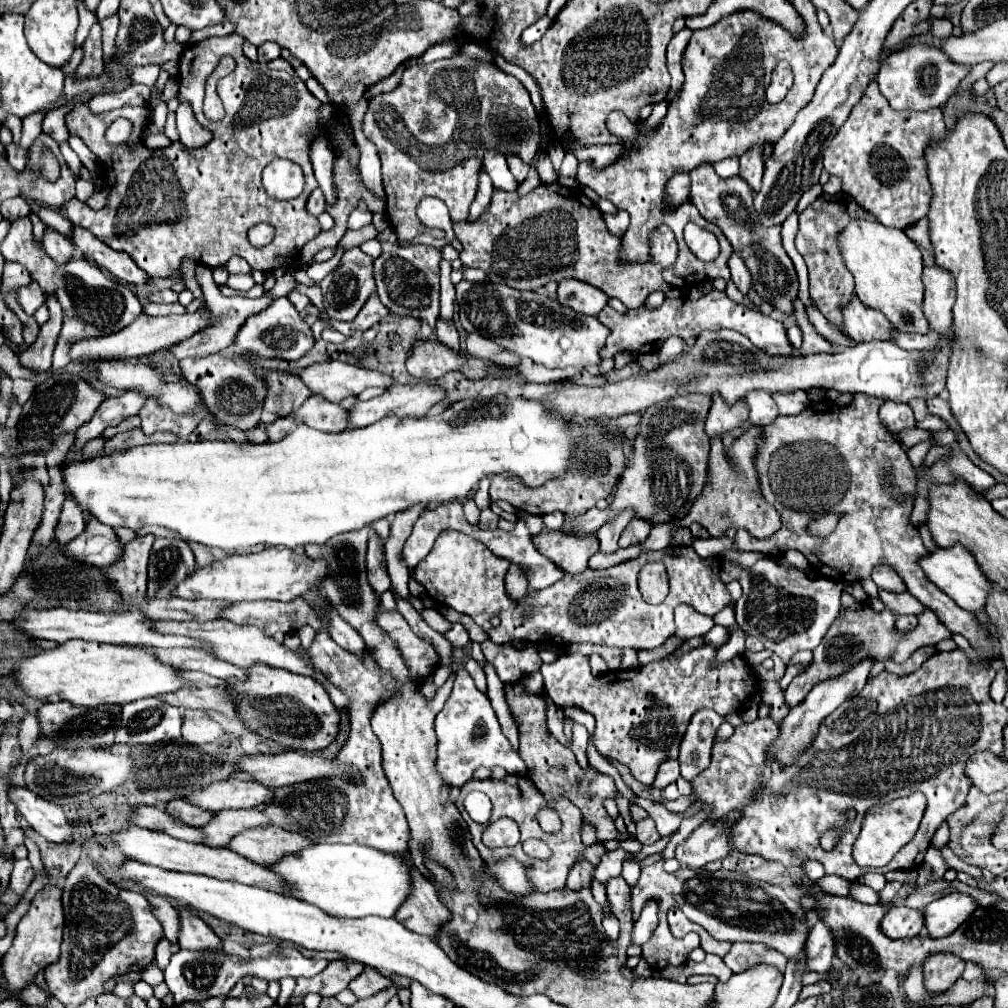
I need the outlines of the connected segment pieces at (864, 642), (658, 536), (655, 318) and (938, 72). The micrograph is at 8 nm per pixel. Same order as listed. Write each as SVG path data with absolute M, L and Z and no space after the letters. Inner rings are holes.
M843 591L837 621L831 625L831 629L823 637L821 645L813 651L813 665L809 667L809 671L799 673L787 687L785 705L789 709L795 707L795 703L801 703L807 697L811 687L815 687L821 681L835 679L835 675L843 675L843 671L847 671L847 667L853 667L855 663L859 663L859 659L875 659L875 661L893 659L895 663L903 663L917 649L921 649L925 645L937 645L939 641L951 637L951 631L933 615L931 609L923 609L923 613L919 615L919 625L909 633L893 631L893 623L895 623L895 615L889 609L885 609L883 613L875 613L867 603L859 603L849 593Z
M752 426L737 438L732 446L724 450L724 445L719 441L719 437L711 439L711 459L709 459L709 477L705 481L703 493L695 499L691 511L687 513L685 519L675 521L675 523L665 523L665 525L655 525L651 527L649 539L639 543L641 549L665 549L671 543L671 531L675 527L689 527L693 521L701 523L711 537L723 537L727 529L747 529L755 539L767 539L771 537L779 527L781 519L771 503L767 503L761 493L759 493L759 481L757 481L757 471L755 468L756 451L762 441L760 426ZM733 465L739 467L739 471L733 469Z
M713 289L709 295L703 295L701 299L693 301L689 297L679 297L679 299L665 299L663 305L659 309L635 309L635 311L625 311L625 313L617 313L611 307L605 307L597 319L609 327L609 337L605 347L601 349L601 359L613 357L619 351L633 351L639 353L645 349L645 345L649 345L651 349L663 341L667 341L669 337L679 337L687 343L687 347L691 347L691 343L695 343L695 339L703 333L703 331L719 331L719 329L733 329L739 331L741 335L745 335L755 347L759 347L761 351L767 351L769 355L783 355L789 357L793 353L791 343L787 341L785 335L785 327L783 323L765 317L763 313L749 309L741 303L731 301L723 291Z
M911 43L909 47L893 51L883 59L881 69L877 73L877 85L895 111L903 109L927 111L931 107L945 105L947 99L957 91L959 81L967 73L969 67L951 63L951 59L947 59L947 55L943 55L943 51L937 45ZM929 69L931 69L931 85L929 85Z

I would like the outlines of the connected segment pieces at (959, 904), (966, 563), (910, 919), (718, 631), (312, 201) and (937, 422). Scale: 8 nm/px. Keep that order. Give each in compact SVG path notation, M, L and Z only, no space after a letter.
M949 893L941 899L931 901L925 907L925 929L929 937L939 939L939 937L949 935L977 907L979 907L977 901L971 895L963 895L963 893Z
M953 545L951 549L937 549L935 553L931 553L929 557L923 557L919 561L921 569L925 571L925 575L941 589L945 591L961 609L967 609L971 613L979 613L985 609L987 597L993 589L993 585L989 583L989 579L983 575L983 571L979 571L979 565L975 561L975 557L963 547L963 545Z
M903 905L891 907L881 921L881 929L891 939L915 937L923 929L923 911L921 909L909 909Z
M715 625L709 633L703 635L703 641L705 641L707 645L721 647L721 645L725 645L725 643L729 641L729 631L727 631L725 627L721 627L721 625Z
M317 187L317 189L309 195L307 211L313 213L313 215L317 217L317 215L321 215L321 213L325 211L325 207L327 207L327 203L325 203L325 195L323 195L323 191L319 191L319 187Z
M927 415L923 421L917 421L917 427L919 429L925 429L925 431L939 431L939 429L947 429L945 421L941 421L939 417L935 415Z

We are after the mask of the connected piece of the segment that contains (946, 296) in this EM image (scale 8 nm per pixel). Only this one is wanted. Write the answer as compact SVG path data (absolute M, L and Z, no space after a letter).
M925 267L923 269L923 285L925 285L925 315L929 325L937 333L947 333L953 323L953 303L955 303L955 279L949 271L941 271L941 267Z

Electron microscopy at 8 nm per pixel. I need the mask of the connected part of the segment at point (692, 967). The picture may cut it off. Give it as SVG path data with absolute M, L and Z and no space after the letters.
M707 955L705 961L695 963L695 961L687 961L685 963L685 975L715 975L719 981L727 981L727 977L731 977L731 969L721 961L721 957L717 955Z

